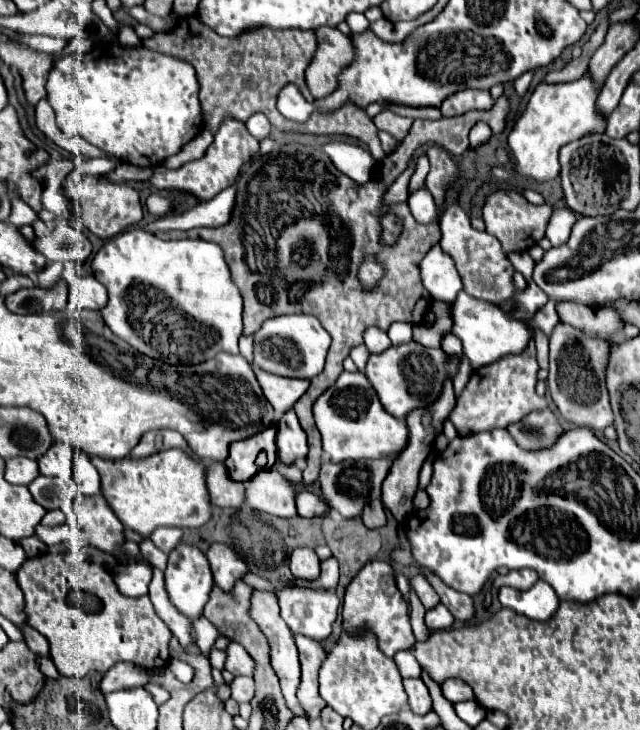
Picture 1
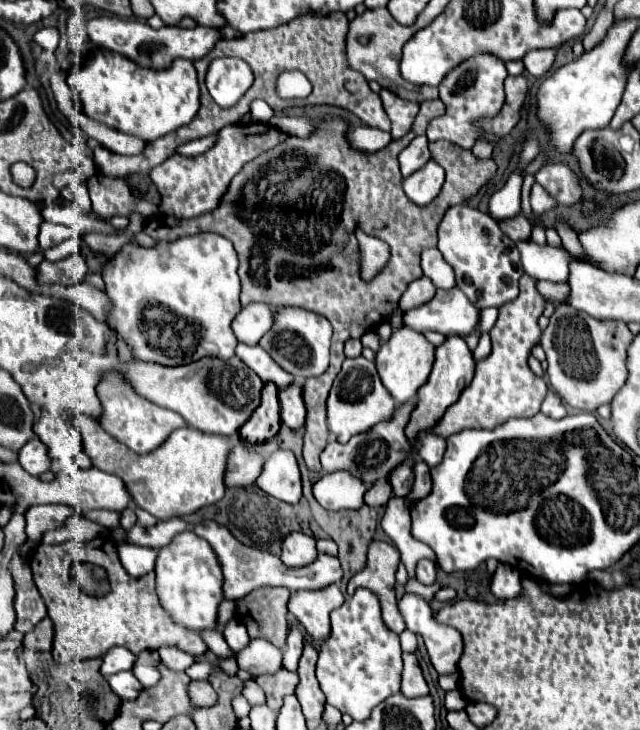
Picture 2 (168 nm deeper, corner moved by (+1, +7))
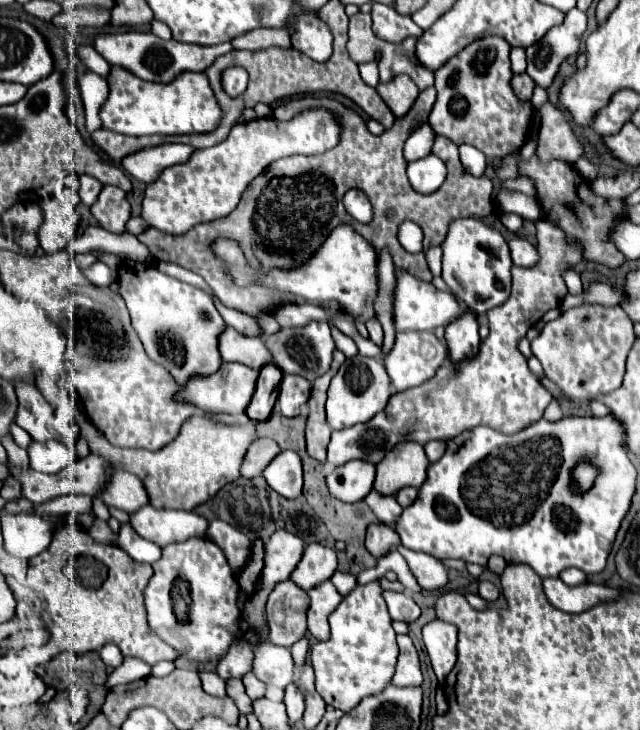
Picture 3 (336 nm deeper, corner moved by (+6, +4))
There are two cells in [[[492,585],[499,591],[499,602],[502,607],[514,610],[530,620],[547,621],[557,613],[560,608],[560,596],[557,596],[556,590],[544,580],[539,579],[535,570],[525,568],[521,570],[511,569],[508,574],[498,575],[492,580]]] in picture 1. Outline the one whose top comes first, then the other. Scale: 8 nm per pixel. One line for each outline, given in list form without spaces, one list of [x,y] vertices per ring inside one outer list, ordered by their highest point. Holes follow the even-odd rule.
[[[511,569],[505,576],[496,576],[496,578],[492,580],[492,585],[497,589],[503,586],[509,586],[524,591],[532,588],[536,584],[537,579],[539,579],[539,575],[533,569]]]
[[[537,579],[536,584],[529,590],[520,591],[513,587],[503,586],[498,591],[502,607],[514,610],[530,620],[552,619],[562,602],[556,590],[541,579]]]

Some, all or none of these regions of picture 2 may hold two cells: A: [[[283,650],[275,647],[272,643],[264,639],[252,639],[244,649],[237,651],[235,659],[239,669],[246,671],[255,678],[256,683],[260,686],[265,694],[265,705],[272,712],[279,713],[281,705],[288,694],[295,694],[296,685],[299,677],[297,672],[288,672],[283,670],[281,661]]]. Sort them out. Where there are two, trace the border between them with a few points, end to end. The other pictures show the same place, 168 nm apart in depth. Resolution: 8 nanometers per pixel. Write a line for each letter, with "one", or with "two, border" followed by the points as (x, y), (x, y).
A: two, border (282, 670), (259, 674), (255, 678)

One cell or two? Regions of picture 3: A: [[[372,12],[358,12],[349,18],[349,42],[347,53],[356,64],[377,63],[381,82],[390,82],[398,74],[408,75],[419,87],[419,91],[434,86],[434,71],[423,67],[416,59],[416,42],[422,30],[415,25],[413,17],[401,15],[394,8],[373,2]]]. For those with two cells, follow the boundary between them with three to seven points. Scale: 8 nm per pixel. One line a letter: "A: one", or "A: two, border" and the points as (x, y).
A: two, border (370, 14), (371, 29), (381, 39), (392, 43), (399, 43), (408, 35), (417, 37)

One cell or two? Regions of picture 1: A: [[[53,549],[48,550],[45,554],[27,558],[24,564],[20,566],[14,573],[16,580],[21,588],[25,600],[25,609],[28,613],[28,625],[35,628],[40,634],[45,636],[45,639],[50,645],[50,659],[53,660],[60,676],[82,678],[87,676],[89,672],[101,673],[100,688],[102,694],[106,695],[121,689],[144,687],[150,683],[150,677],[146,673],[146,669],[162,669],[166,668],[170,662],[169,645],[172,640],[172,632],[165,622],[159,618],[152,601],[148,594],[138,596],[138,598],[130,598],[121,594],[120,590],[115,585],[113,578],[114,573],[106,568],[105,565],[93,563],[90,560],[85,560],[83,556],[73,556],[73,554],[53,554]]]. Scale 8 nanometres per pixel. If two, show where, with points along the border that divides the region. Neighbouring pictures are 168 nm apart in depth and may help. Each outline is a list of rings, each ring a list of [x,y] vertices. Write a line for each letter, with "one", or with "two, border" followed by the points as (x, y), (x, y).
A: two, border (144, 670), (135, 663), (119, 661), (102, 675)

